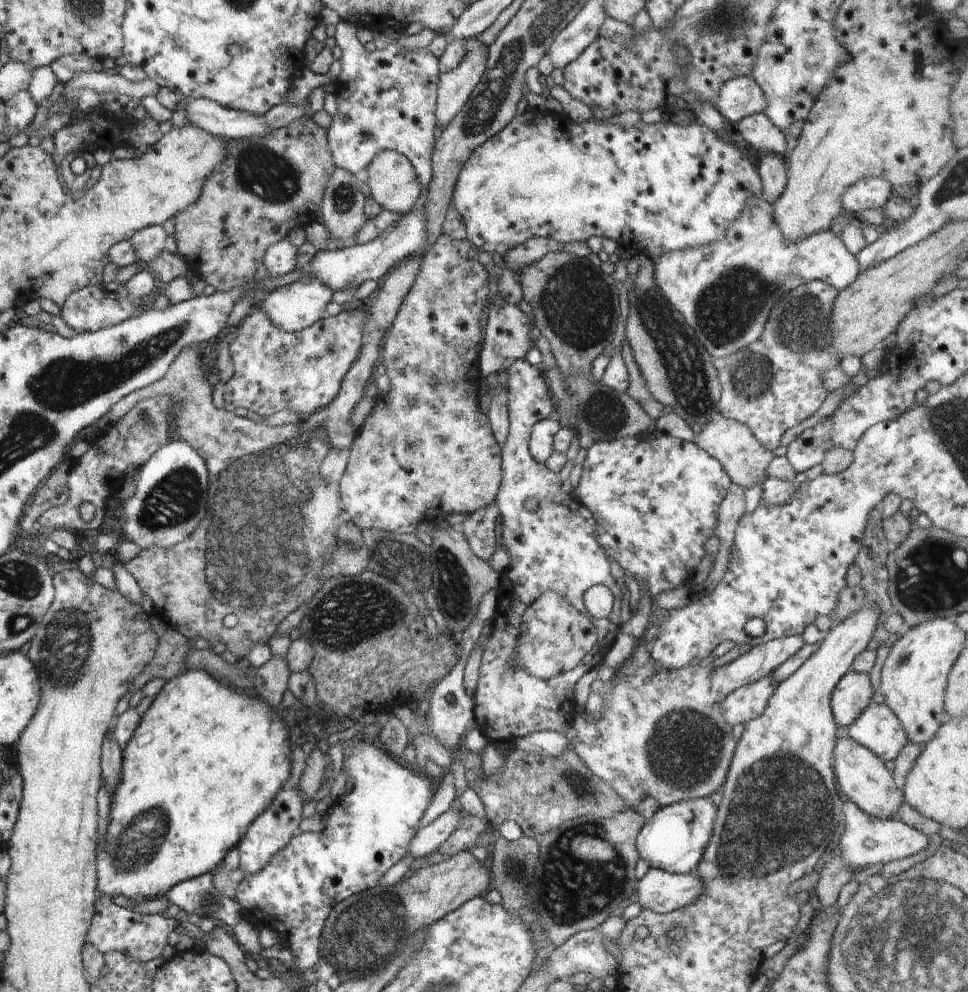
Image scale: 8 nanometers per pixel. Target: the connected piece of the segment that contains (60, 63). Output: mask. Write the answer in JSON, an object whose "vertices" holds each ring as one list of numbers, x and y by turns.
{"vertices":[[82,55,60,56,49,66,60,83,67,83,74,78,74,73,78,72,105,72,108,74,119,74,119,67,116,66,115,59,97,59]]}

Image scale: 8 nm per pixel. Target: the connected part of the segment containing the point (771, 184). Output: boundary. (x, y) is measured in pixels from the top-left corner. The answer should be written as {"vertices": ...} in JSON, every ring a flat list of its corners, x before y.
{"vertices":[[766,153,766,156,759,160,758,172,763,184,762,196,770,204,774,204,786,188,787,169,786,159,781,159,779,155]]}

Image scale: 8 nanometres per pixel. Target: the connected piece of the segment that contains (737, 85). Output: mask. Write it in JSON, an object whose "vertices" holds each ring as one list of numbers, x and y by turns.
{"vertices":[[736,77,728,80,720,92,715,108,725,120,735,125,744,117,763,113,768,100,762,88,751,77]]}

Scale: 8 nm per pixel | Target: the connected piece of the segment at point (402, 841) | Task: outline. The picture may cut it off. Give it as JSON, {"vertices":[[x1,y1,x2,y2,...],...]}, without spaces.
{"vertices":[[369,738,360,742,348,740,343,744,344,774,352,780,354,789,343,797,338,810,330,812,324,819,325,828,319,834,304,832,293,836,283,850,276,852,264,868,256,874,246,876,236,888,234,899,240,906,242,918,256,928,268,927,282,937,281,946,292,952,295,968,299,971,316,968,322,962,320,936,327,915,333,906,353,894,368,892,378,885,382,876,407,856,410,840,419,829,420,820,432,800,433,779,425,772,402,766,384,748,374,746]]}

